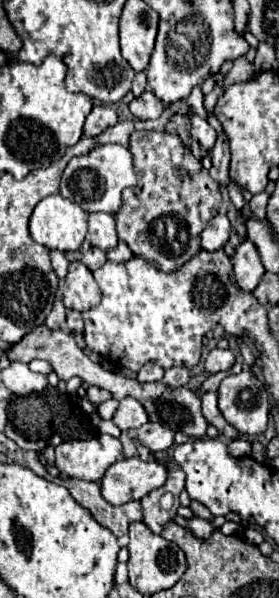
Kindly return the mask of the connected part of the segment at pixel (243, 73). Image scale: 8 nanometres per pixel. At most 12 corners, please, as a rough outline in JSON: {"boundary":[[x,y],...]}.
{"boundary":[[245,58],[233,62],[233,70],[205,96],[205,110],[213,112],[217,98],[229,84],[249,82],[257,76]]}

